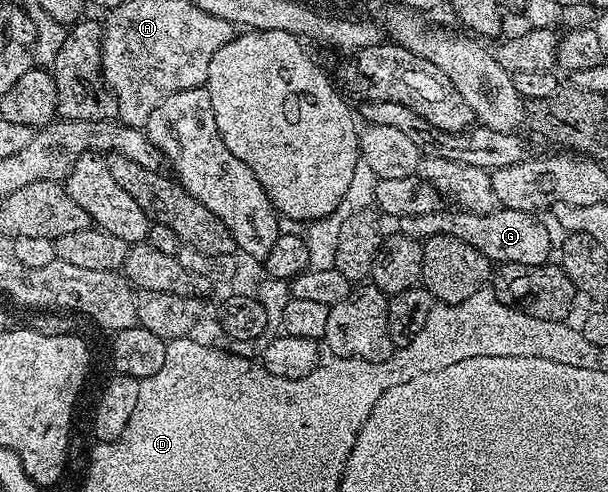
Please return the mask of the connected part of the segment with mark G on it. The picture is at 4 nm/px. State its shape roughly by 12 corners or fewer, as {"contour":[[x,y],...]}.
{"contour":[[498,207],[402,217],[400,232],[450,233],[491,263],[543,265],[540,216]]}

